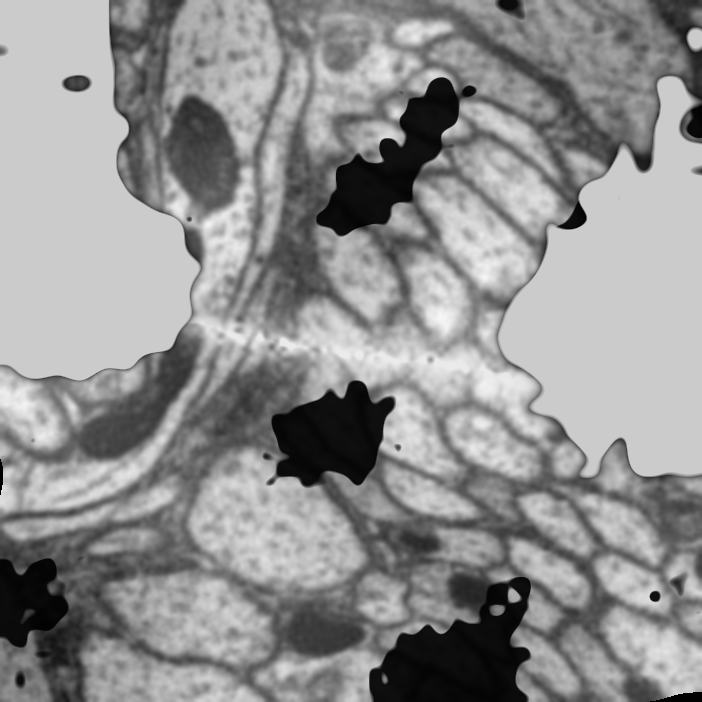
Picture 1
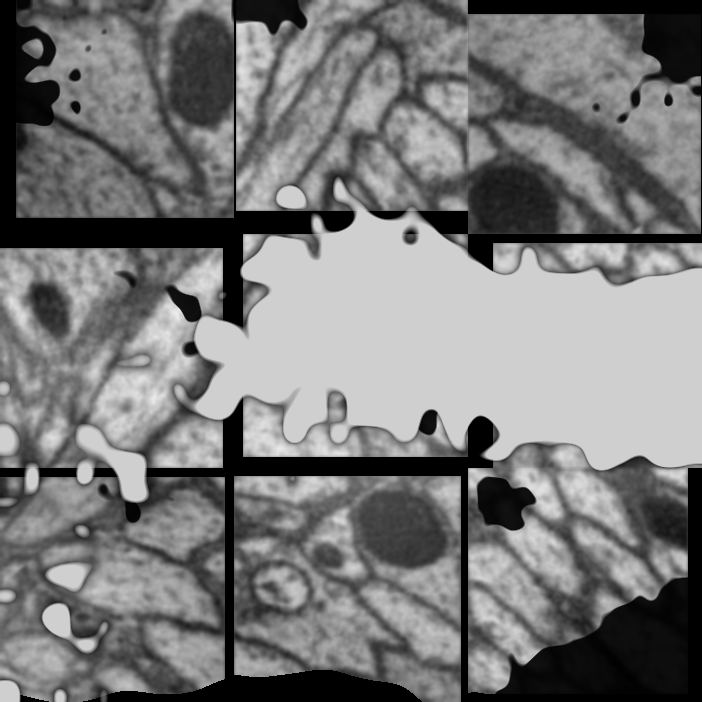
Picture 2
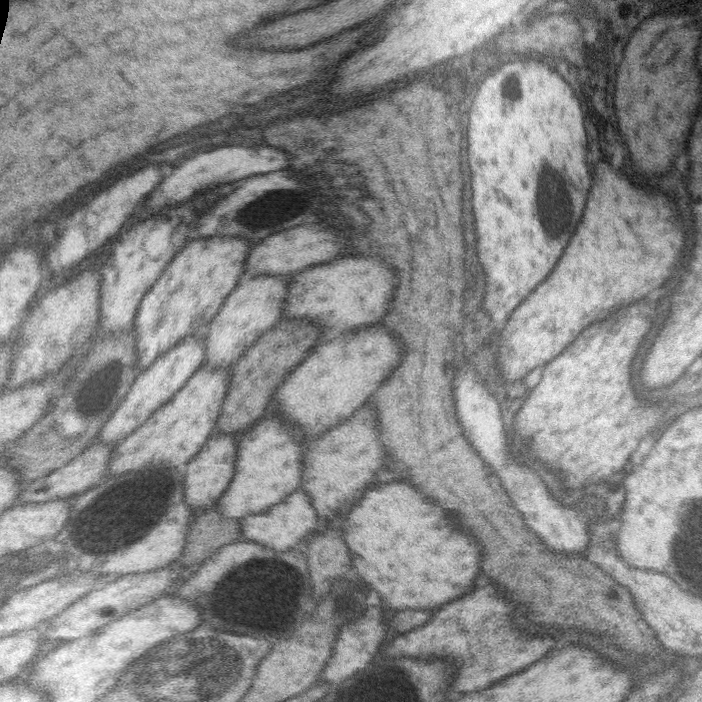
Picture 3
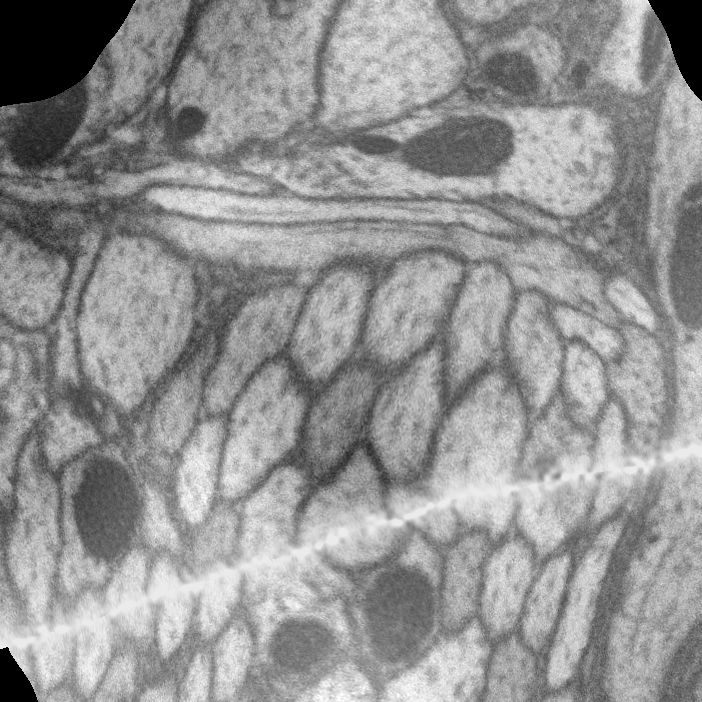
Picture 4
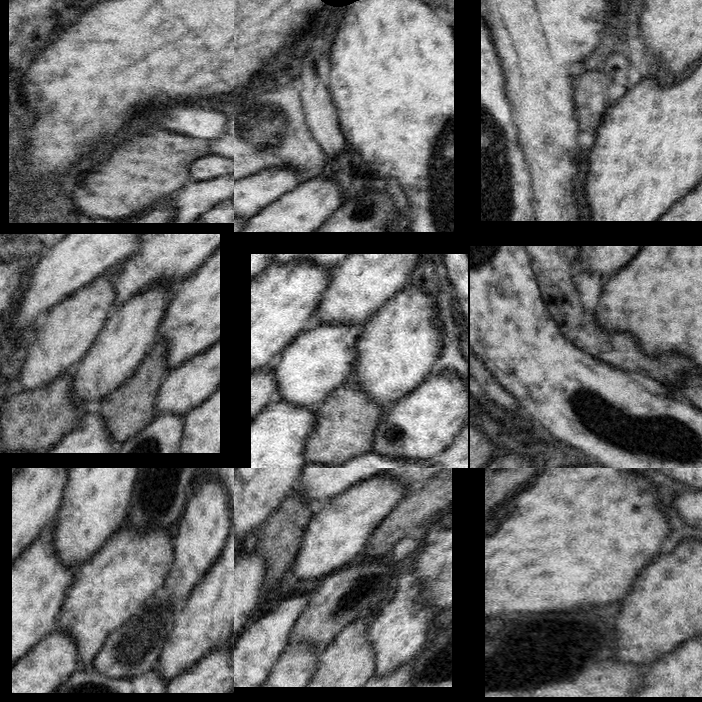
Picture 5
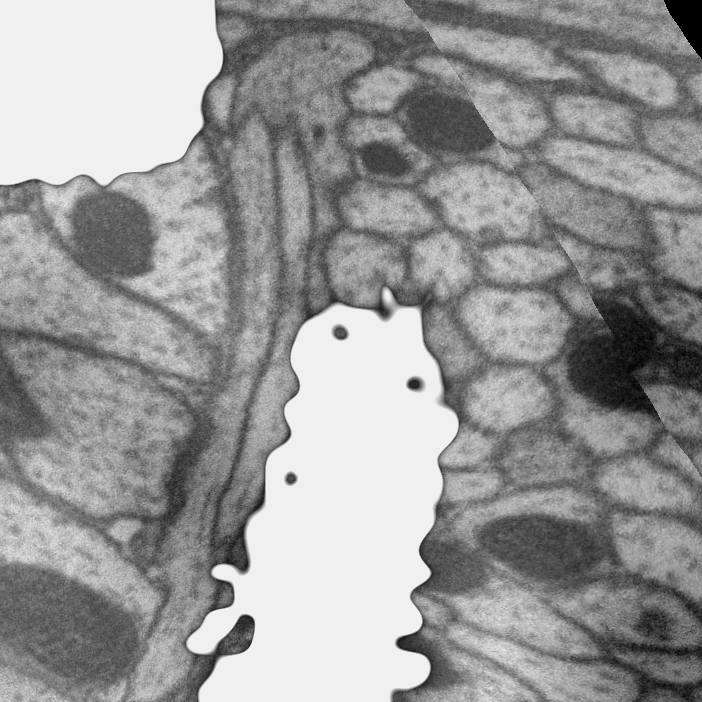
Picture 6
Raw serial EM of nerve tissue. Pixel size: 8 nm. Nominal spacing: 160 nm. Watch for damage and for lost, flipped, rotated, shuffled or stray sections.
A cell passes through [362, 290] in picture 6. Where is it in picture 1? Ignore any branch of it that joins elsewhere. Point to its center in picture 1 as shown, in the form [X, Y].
[356, 263]

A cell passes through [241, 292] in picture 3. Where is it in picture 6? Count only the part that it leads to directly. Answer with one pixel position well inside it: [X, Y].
[441, 262]

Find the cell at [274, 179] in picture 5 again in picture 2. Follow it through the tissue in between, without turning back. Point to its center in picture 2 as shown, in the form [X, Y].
[467, 106]

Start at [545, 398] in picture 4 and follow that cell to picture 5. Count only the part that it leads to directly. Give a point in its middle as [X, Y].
[290, 220]

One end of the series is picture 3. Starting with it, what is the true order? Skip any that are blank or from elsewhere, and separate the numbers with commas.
3, 6, 2, 4, 1, 5

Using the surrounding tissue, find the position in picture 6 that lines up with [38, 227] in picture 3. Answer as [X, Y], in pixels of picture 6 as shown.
[628, 49]

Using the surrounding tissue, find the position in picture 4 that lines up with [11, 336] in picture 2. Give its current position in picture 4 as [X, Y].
[148, 124]

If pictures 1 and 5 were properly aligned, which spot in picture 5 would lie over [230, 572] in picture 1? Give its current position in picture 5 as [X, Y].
[605, 590]

